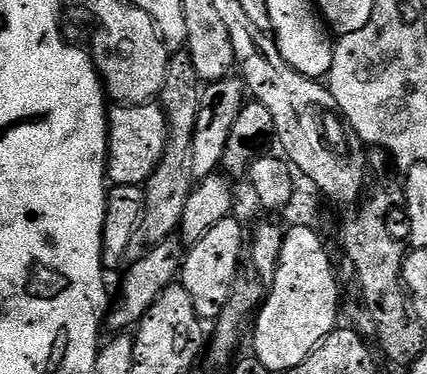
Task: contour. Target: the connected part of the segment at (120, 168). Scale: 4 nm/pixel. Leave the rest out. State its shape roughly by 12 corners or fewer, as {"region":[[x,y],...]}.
{"region":[[158,103],[108,110],[108,176],[143,186],[168,142]]}

